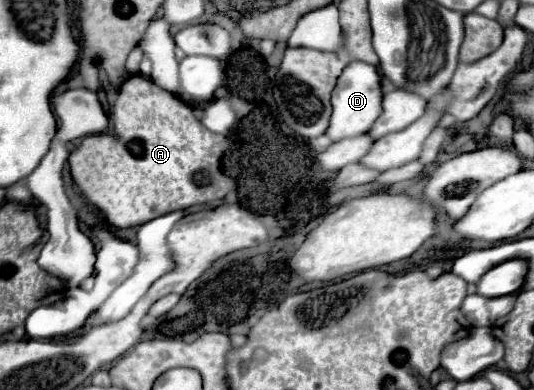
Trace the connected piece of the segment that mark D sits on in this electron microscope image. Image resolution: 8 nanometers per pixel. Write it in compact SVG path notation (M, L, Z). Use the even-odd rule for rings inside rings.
M353 61L343 69L343 75L337 79L337 87L333 91L331 103L333 103L333 115L331 115L331 125L327 129L327 135L333 141L345 139L345 137L355 137L361 133L367 133L375 119L383 113L381 107L383 93L381 93L381 75L377 73L377 67L367 65L363 61Z

